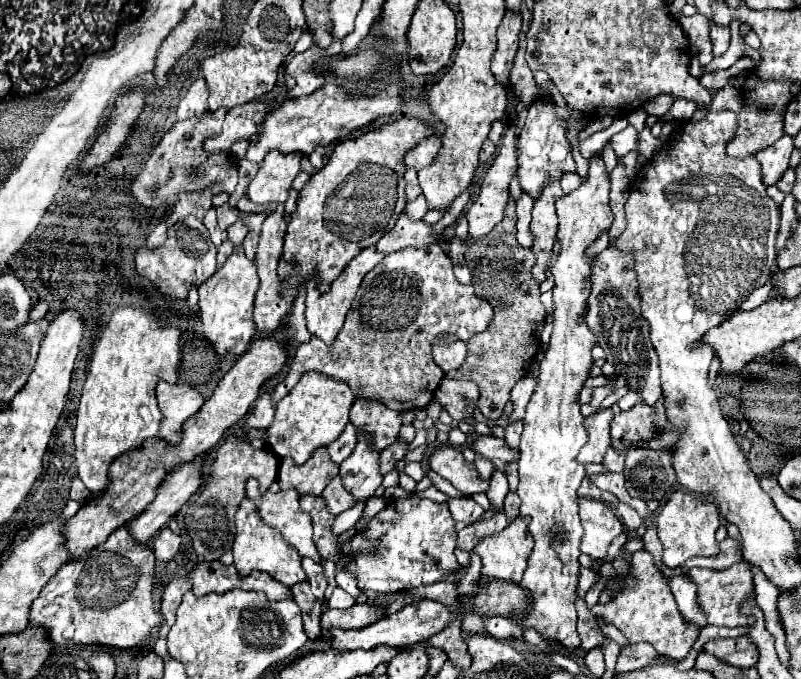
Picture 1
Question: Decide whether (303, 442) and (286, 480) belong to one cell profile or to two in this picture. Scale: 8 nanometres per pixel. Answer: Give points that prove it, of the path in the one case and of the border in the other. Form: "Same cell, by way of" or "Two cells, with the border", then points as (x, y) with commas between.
Two cells, with the border (279, 459), (293, 459), (295, 464), (302, 466), (307, 463), (307, 460), (310, 460), (310, 457), (319, 448), (326, 447)

